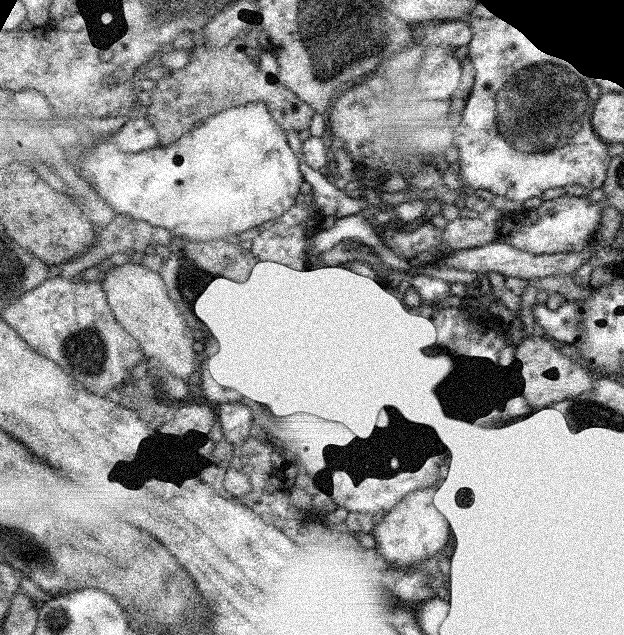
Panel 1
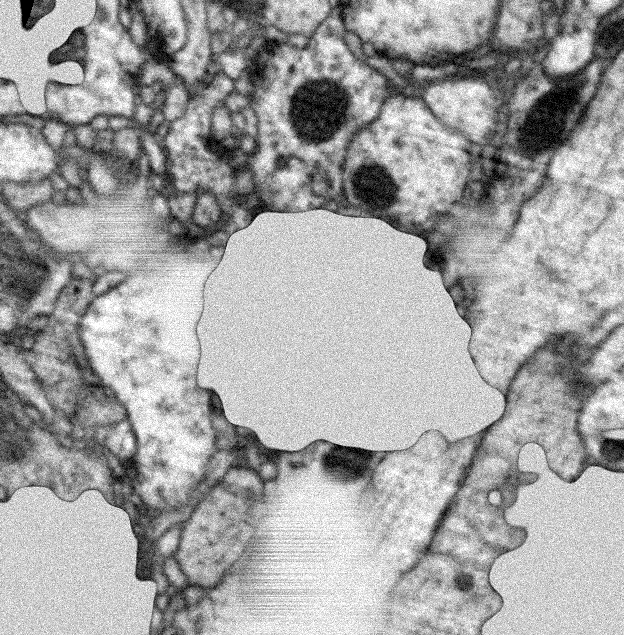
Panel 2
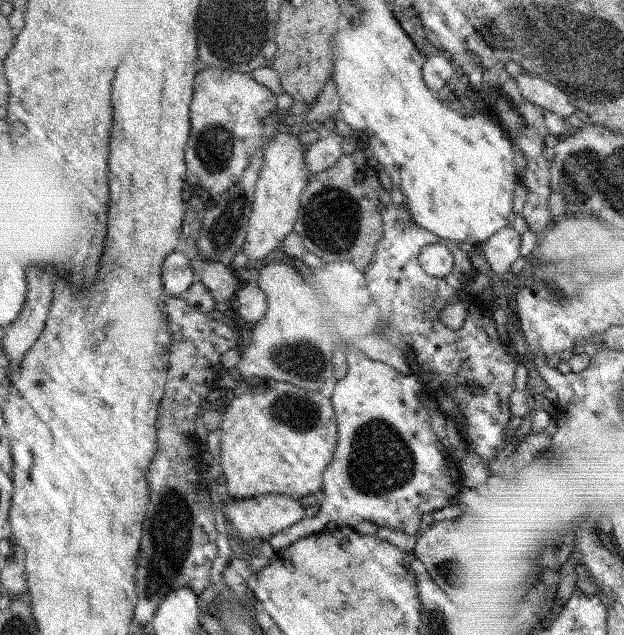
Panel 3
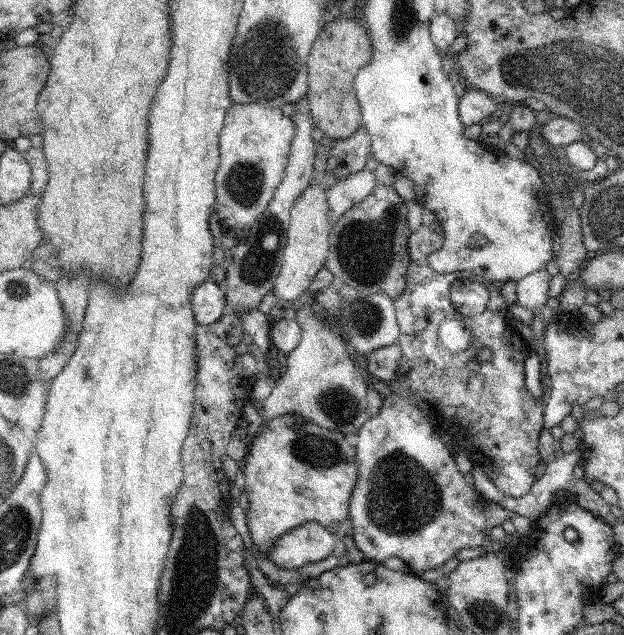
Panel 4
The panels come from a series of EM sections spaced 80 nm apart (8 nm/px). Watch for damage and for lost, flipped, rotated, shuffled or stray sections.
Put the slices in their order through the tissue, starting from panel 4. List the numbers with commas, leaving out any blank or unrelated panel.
4, 3, 2, 1

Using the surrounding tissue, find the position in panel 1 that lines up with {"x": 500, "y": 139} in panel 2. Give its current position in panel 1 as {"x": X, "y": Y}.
{"x": 381, "y": 550}

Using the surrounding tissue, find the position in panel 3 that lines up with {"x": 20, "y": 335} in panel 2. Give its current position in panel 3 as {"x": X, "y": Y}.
{"x": 569, "y": 132}

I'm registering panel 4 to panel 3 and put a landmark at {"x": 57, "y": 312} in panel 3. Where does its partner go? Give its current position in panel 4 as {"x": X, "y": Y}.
{"x": 88, "y": 343}

